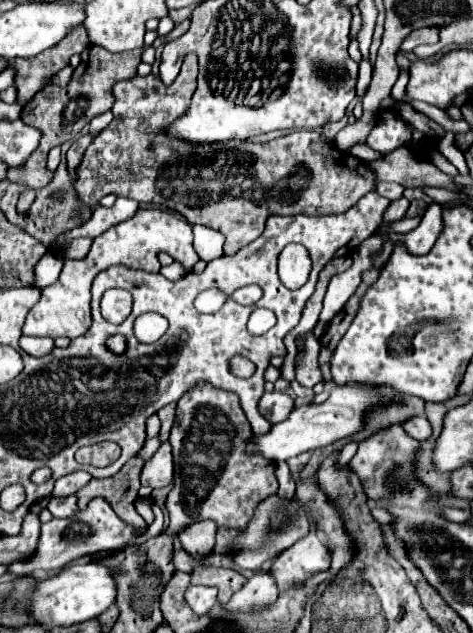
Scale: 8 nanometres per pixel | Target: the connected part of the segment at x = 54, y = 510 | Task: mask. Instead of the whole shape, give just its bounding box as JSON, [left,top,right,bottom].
[48,495,78,517]

